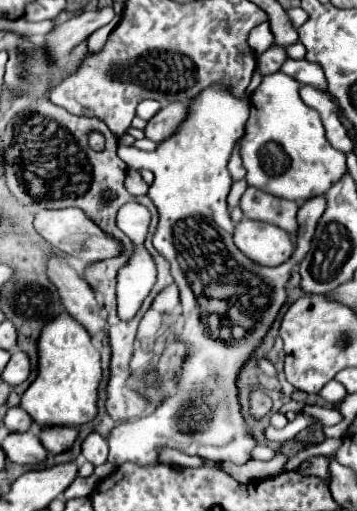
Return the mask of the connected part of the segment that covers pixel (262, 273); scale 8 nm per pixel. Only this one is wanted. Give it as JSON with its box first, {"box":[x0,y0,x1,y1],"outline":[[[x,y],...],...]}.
{"box":[107,85,327,465],"outline":[[[211,85],[211,89],[205,89],[203,93],[199,93],[199,97],[191,101],[191,117],[187,117],[187,123],[183,121],[183,125],[179,127],[179,133],[159,143],[155,151],[147,153],[137,147],[119,147],[119,157],[127,163],[129,170],[149,169],[155,175],[155,181],[147,193],[147,197],[155,203],[159,211],[159,227],[153,235],[153,247],[171,263],[171,273],[181,293],[181,307],[183,307],[183,317],[185,317],[181,341],[189,345],[191,353],[183,363],[183,369],[179,375],[181,389],[177,391],[177,395],[169,397],[151,415],[121,423],[109,433],[109,439],[107,439],[109,461],[113,465],[121,465],[123,461],[135,461],[135,463],[149,465],[151,461],[157,461],[157,449],[161,445],[175,447],[187,455],[197,455],[197,457],[205,457],[213,461],[233,461],[237,465],[251,461],[251,451],[255,447],[255,441],[249,437],[247,423],[239,413],[235,377],[239,369],[243,367],[245,359],[251,355],[251,351],[261,343],[269,325],[273,323],[279,309],[283,307],[287,299],[285,285],[289,281],[291,269],[295,263],[299,263],[305,257],[311,237],[317,229],[319,217],[327,209],[327,197],[325,195],[311,197],[299,207],[297,249],[287,263],[279,267],[261,267],[249,261],[233,245],[231,233],[235,225],[227,211],[229,183],[233,183],[227,171],[227,163],[233,151],[233,145],[243,137],[247,119],[249,119],[249,101],[233,99],[227,93],[227,89],[223,89],[223,85]]]}

